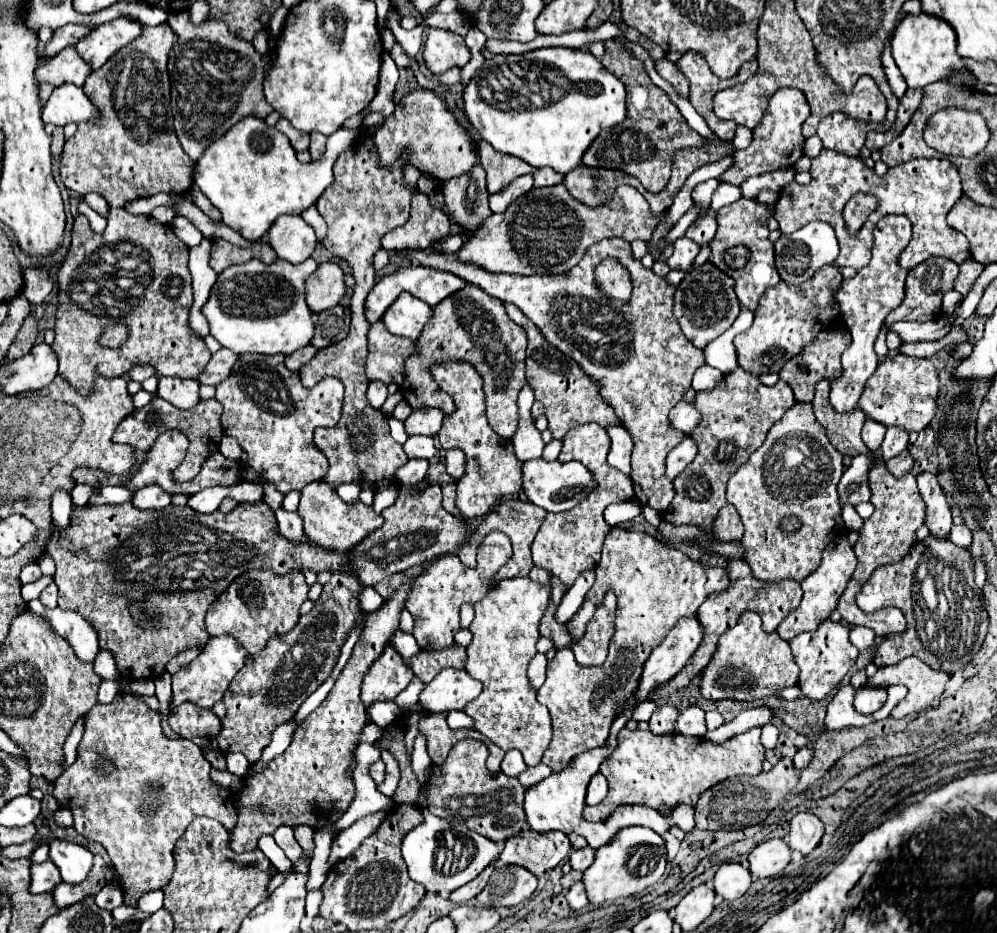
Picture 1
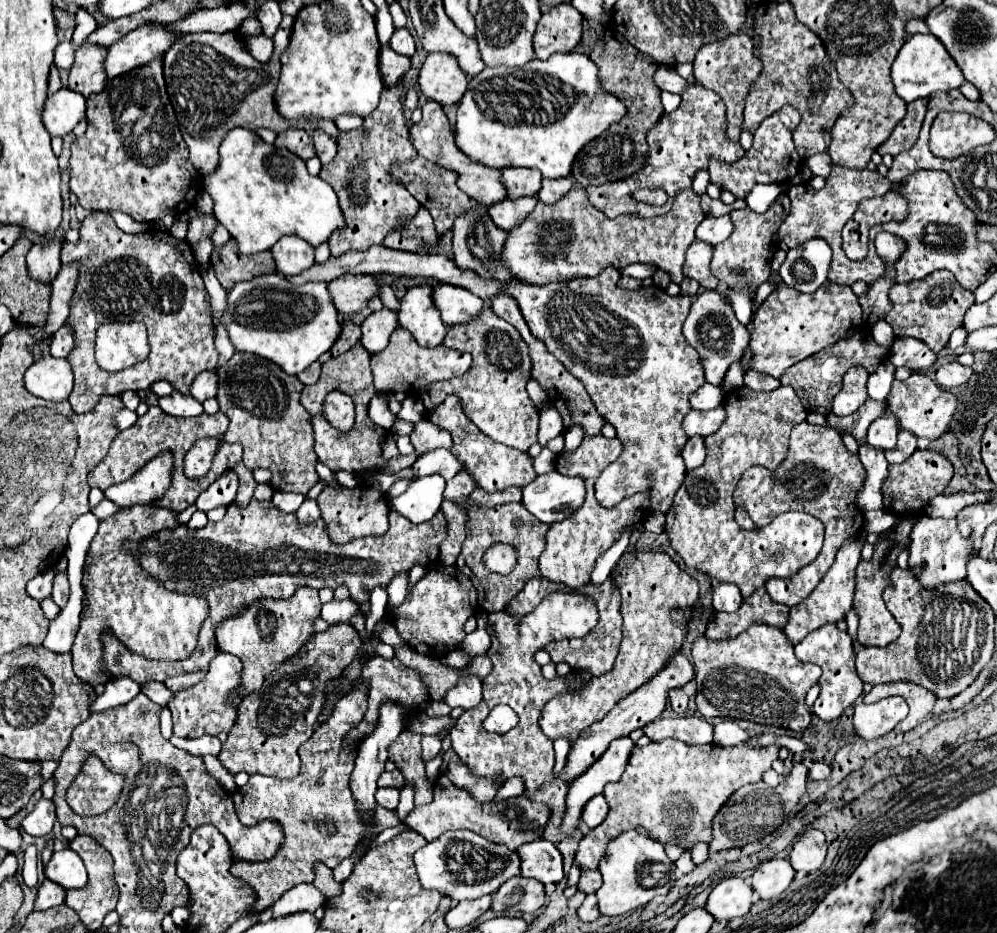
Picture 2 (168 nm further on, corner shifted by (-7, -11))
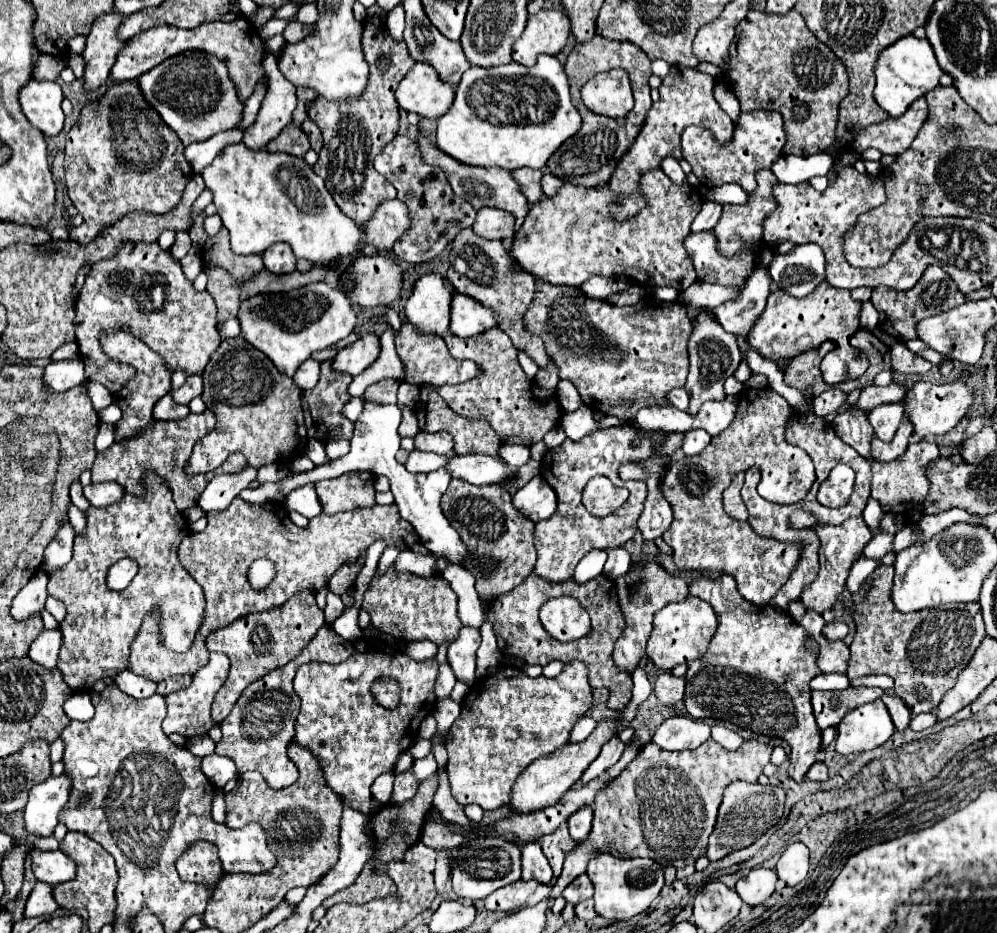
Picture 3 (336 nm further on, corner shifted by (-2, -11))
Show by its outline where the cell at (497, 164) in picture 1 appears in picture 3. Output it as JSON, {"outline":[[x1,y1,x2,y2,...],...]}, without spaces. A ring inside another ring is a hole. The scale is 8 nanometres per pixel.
{"outline":[[518,168,512,172,514,180,518,180,522,194,528,198,530,204,536,204,538,200,544,198,544,192,540,188,540,178,542,178,542,170,532,170,532,168]]}

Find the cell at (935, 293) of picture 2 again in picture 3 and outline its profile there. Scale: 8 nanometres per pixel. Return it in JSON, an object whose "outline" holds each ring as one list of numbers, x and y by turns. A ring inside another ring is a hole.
{"outline":[[928,266,922,278,908,292,896,292,884,286,876,286,872,290,872,304,880,312,880,328,898,340,914,340,918,334,914,332,914,324,922,320,922,316,934,316,938,312,946,312,954,306,964,304,964,294,956,288,956,284,948,278,948,274,940,266]]}

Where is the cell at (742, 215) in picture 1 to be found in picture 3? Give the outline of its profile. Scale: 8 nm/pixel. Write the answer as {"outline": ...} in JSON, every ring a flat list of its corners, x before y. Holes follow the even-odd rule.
{"outline":[[770,168,758,170,756,172,756,182,758,182,758,186,748,196,748,202,746,204,726,204,724,206,724,212,722,212,720,220,718,220,718,224,714,226,714,232,716,232,716,238,718,238,718,246,720,246,720,252,724,256,734,256,742,248,754,248,762,240,762,222,764,222,764,218,770,214,770,210,776,208,774,196,772,196,770,188,778,180,770,172]]}

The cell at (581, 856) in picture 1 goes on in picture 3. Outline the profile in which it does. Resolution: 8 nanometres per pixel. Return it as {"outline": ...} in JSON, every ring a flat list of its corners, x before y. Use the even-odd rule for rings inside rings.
{"outline":[[582,874,582,876,578,876,578,880,574,880,574,882,562,892,562,896,564,896,566,902,578,904,578,902,582,902,582,900,592,898,592,892,594,892,594,886,590,884,590,878,588,878,586,874]]}

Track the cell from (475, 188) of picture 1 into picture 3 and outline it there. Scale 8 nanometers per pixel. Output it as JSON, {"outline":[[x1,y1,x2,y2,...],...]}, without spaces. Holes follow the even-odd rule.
{"outline":[[466,228,458,232,456,240,452,242,448,280,452,282,456,292,476,298,478,302,494,308,498,312,498,328,512,338,518,350,526,350,534,358,534,362,540,368,544,368,548,366,548,354,544,350,544,342,540,336,528,332,524,326,524,314,532,302,536,286,528,272,512,272,510,266,512,266,510,254,500,240,494,240,494,242,482,240,480,236,474,236,470,228]]}

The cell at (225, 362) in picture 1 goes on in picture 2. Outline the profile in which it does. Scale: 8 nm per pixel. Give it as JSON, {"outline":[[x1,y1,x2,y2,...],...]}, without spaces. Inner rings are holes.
{"outline":[[217,370,201,372,201,374,195,378,195,384,191,386,191,396,195,396,195,398,201,400,201,402,205,402,207,398,215,398,215,396,217,396,217,384,219,384]]}

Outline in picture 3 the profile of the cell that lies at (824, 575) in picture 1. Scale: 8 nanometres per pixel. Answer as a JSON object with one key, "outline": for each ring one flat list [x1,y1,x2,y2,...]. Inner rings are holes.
{"outline":[[794,510,790,514,790,526,792,528,814,528,818,538,820,538,820,572,816,576,816,580,804,588,800,600,806,604,806,608,816,610,816,612,824,612,830,610,838,596,842,594,844,586,846,586,846,578,848,578,848,570,852,566,852,562,862,554,864,546,870,542,872,532,866,526,862,516,856,518,848,518,846,522,842,522,840,526,828,526,828,524,818,524,818,520,806,512,806,510]]}

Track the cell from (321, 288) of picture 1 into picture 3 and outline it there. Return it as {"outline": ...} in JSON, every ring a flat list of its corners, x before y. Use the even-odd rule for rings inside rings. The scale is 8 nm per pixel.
{"outline":[[374,254,374,256,358,256,358,260,354,260,354,280,358,280,358,292,346,292,352,302,360,306,378,306,378,304,390,306,402,292,404,276,398,262,394,262,388,256]]}

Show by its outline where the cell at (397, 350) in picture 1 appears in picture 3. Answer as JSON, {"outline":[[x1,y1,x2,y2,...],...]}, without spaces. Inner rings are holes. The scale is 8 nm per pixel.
{"outline":[[402,324,400,334,396,336,396,350,406,368,406,378,416,386,444,386,444,384,460,384,472,380,480,374,480,368,472,360,456,360,450,356,446,342,434,334,422,334,414,324]]}

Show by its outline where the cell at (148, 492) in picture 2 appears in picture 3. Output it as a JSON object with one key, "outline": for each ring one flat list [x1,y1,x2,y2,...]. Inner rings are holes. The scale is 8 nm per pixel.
{"outline":[[102,482,102,484,90,484,84,486,84,498,90,502,90,506,110,506,116,500,120,500,124,488,116,482]]}

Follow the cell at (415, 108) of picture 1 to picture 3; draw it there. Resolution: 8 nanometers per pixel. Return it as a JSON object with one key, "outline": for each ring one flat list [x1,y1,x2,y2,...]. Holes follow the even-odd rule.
{"outline":[[418,136,418,146,420,146,420,152,422,152,422,158,426,160,426,164,432,164,432,166,438,166,446,172,448,176,448,182,454,190,456,196,468,200,474,208,484,208,484,206,490,206,490,208,500,208,504,212,510,212,514,216,514,234,520,230,520,226,524,224,526,216,528,216,528,200,526,196,520,192,520,186,518,182,512,178,510,172,506,172,504,168,476,168,476,166,466,166,466,164,458,164,456,160,450,160,450,156,446,156,444,152,438,152,438,148,434,148,434,144,430,144,424,136]]}

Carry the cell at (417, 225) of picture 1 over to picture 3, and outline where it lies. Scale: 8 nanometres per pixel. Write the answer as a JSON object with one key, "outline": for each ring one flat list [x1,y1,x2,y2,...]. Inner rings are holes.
{"outline":[[382,200,372,218,364,224,368,244,376,250,392,250,394,240,406,232,410,226,410,216,406,216,406,206,400,200]]}

